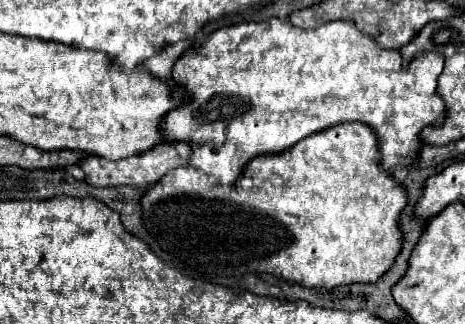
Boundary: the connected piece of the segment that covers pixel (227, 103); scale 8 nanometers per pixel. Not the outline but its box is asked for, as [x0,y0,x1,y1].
[160,18,444,184]

